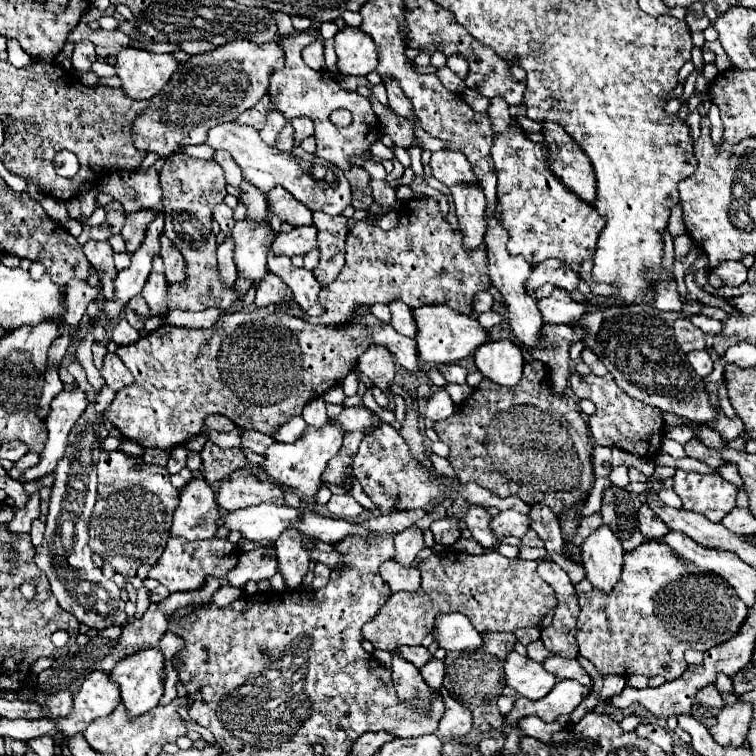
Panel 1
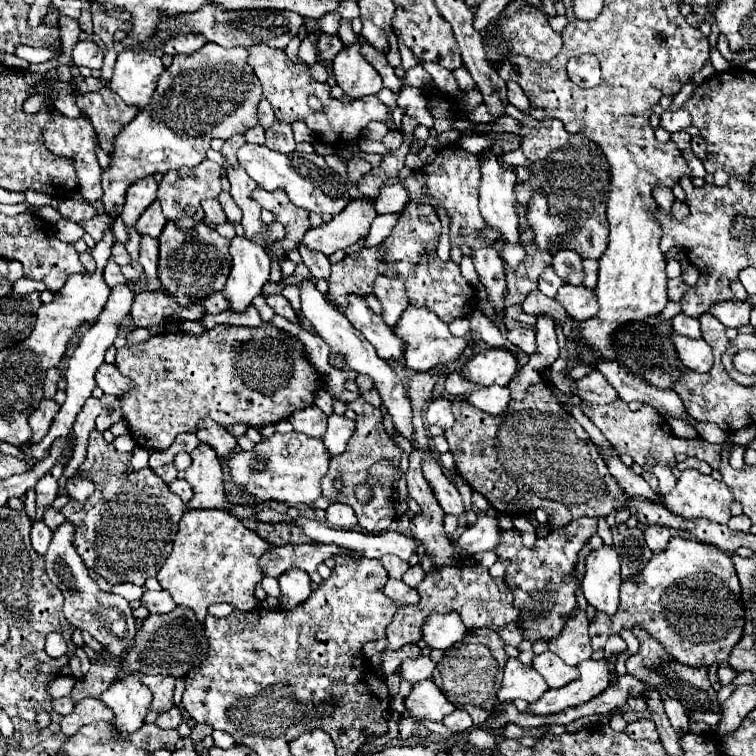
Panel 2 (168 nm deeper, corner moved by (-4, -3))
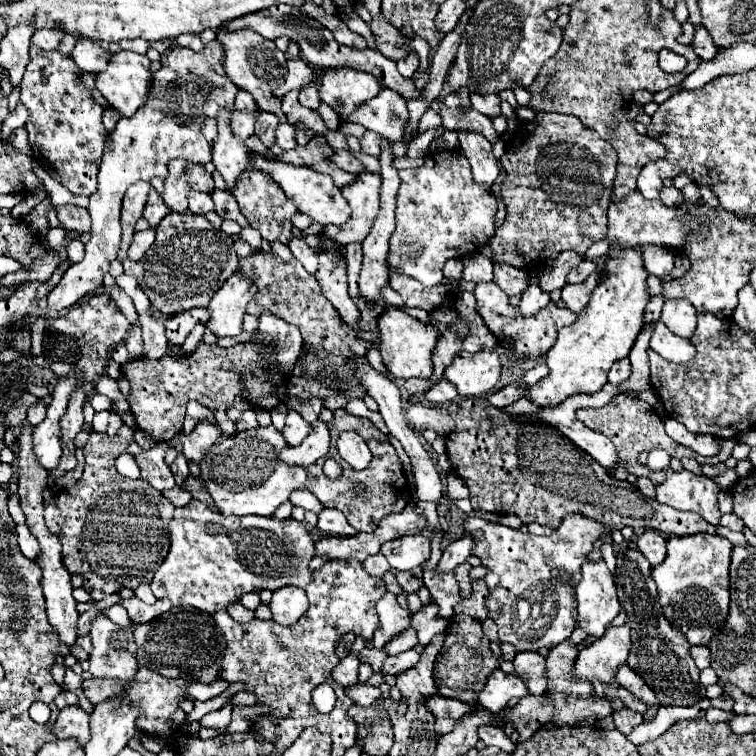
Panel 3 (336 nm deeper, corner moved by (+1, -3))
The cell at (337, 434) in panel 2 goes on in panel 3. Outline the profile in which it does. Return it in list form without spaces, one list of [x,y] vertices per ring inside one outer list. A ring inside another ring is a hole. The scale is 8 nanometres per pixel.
[[[315,421],[311,423],[309,435],[303,439],[301,445],[297,447],[283,447],[279,457],[287,465],[301,465],[309,467],[315,463],[319,457],[325,457],[329,451],[329,433],[327,433],[327,423]]]

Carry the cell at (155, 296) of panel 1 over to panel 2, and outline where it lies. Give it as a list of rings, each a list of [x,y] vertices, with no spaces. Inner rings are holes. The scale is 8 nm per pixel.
[[[142,237],[140,241],[140,265],[146,275],[146,287],[150,291],[160,289],[160,279],[158,279],[158,241],[152,237]]]

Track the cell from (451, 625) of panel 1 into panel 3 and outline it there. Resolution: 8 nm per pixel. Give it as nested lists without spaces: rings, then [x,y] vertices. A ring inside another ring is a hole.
[[[431,601],[429,605],[423,605],[417,613],[411,613],[411,627],[417,631],[417,637],[419,637],[421,645],[429,645],[429,641],[437,633],[445,631],[447,625],[449,625],[447,621],[441,621],[441,619],[435,617],[437,611],[439,611],[437,603]]]

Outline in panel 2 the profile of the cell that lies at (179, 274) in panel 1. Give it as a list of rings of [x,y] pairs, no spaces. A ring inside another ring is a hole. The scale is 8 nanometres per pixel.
[[[172,221],[166,223],[160,235],[160,265],[158,277],[162,281],[162,291],[172,293],[174,297],[196,297],[204,299],[216,291],[224,289],[226,277],[230,273],[230,239],[224,239],[210,225],[196,225],[196,235],[188,237],[188,233],[180,233]]]

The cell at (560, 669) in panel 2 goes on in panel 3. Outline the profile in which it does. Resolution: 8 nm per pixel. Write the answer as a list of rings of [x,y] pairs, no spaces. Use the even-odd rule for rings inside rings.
[[[519,651],[513,657],[515,675],[519,675],[527,683],[527,691],[531,695],[543,695],[545,693],[545,659],[535,651]]]

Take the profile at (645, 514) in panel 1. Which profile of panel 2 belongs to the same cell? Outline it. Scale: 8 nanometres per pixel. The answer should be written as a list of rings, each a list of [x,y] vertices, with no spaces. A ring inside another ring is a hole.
[[[652,525],[644,531],[644,539],[646,545],[652,549],[652,553],[658,553],[660,549],[664,549],[668,545],[668,539],[672,537],[668,527],[660,527],[660,525]]]

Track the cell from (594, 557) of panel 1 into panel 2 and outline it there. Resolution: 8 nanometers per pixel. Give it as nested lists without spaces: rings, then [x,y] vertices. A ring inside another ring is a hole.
[[[602,545],[586,557],[586,573],[582,579],[582,593],[594,609],[602,613],[616,613],[620,589],[620,557],[614,547]]]

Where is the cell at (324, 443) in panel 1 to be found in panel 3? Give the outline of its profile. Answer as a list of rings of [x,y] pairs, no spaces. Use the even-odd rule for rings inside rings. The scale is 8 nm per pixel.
[[[267,425],[267,427],[257,427],[257,429],[243,431],[243,433],[227,435],[223,439],[219,439],[211,449],[207,449],[207,453],[203,455],[201,465],[199,465],[199,479],[205,483],[211,499],[217,505],[221,515],[271,517],[275,513],[275,509],[289,499],[291,491],[305,487],[305,481],[307,481],[305,467],[291,467],[291,465],[285,465],[283,461],[279,461],[278,453],[285,445],[287,443],[283,441],[281,433],[273,425]]]

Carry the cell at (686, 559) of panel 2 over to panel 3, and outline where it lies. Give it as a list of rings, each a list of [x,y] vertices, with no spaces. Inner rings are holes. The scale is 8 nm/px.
[[[695,533],[685,537],[669,537],[667,539],[667,557],[661,565],[653,567],[653,579],[657,583],[657,599],[667,613],[669,619],[677,619],[683,627],[683,635],[691,645],[707,645],[713,637],[715,629],[727,619],[729,609],[729,563],[731,563],[731,549],[733,545],[721,535],[709,533]]]

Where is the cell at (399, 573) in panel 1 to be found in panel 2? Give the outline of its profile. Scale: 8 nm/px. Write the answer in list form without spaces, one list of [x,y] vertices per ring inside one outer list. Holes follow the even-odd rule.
[[[388,579],[386,581],[386,587],[384,587],[384,593],[396,603],[396,605],[406,605],[406,603],[418,603],[420,601],[420,595],[414,587],[406,585],[404,581],[400,579]]]

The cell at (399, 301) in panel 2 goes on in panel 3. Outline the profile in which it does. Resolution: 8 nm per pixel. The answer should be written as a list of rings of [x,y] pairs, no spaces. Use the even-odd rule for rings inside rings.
[[[389,139],[381,141],[381,153],[379,153],[379,163],[381,163],[381,177],[383,177],[383,185],[381,185],[381,209],[379,215],[375,217],[375,223],[369,231],[369,235],[365,237],[365,241],[361,243],[363,247],[363,267],[359,273],[359,291],[363,297],[367,297],[367,301],[375,301],[377,305],[385,307],[383,299],[381,299],[381,287],[389,283],[389,273],[387,273],[387,241],[391,237],[391,231],[395,229],[395,197],[401,185],[401,179],[397,175],[397,169],[393,167],[393,159],[395,155],[391,153],[391,143]]]

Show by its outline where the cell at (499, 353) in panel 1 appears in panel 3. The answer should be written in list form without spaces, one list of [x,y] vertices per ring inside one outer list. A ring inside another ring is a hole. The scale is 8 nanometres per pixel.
[[[459,351],[453,363],[445,369],[445,379],[461,397],[481,397],[489,393],[501,375],[499,355],[495,351],[467,353]]]

